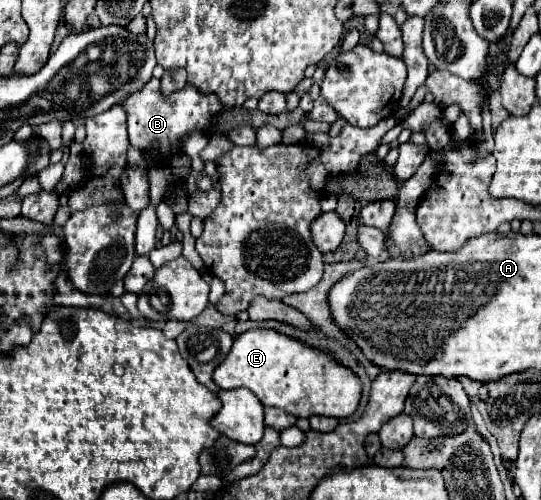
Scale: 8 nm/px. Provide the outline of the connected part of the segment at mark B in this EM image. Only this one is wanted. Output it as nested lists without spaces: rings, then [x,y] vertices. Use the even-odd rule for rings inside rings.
[[[151,79],[141,91],[133,93],[125,103],[123,109],[127,113],[127,125],[129,125],[129,141],[137,149],[149,149],[159,147],[161,157],[167,161],[171,153],[177,153],[181,135],[195,131],[201,131],[209,127],[211,117],[221,111],[221,103],[215,95],[203,95],[193,89],[193,85],[187,85],[185,89],[163,97],[159,91],[159,79]]]

